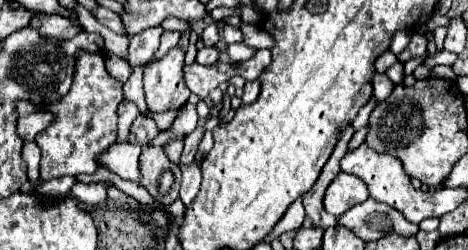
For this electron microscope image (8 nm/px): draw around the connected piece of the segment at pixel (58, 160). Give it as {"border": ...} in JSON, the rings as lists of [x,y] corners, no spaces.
{"border":[[[79,52],[77,58],[77,68],[75,68],[75,78],[69,94],[59,100],[57,104],[51,104],[49,108],[33,108],[27,102],[17,104],[17,110],[21,116],[33,114],[33,112],[53,112],[55,120],[45,128],[41,134],[37,134],[35,142],[41,148],[41,180],[51,180],[59,176],[77,176],[77,174],[93,174],[97,170],[97,154],[105,152],[115,140],[117,140],[117,106],[123,100],[123,84],[115,80],[107,70],[105,70],[105,58],[103,54],[89,54],[89,52]]]}

